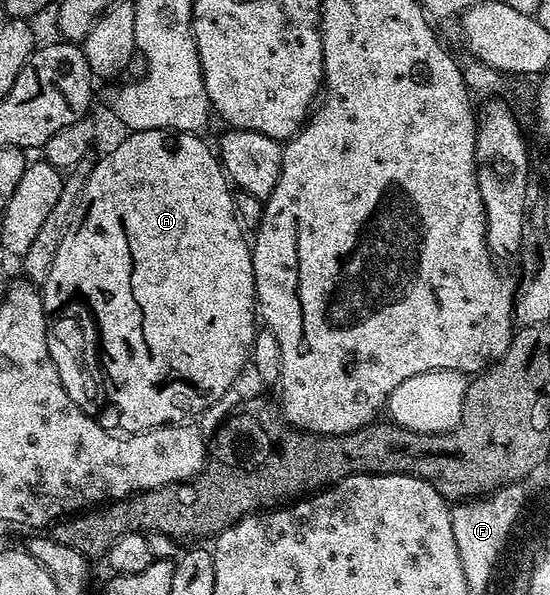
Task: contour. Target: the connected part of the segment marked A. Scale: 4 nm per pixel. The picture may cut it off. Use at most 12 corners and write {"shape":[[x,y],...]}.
{"shape":[[195,132],[93,163],[42,285],[125,433],[250,364],[249,241]]}

